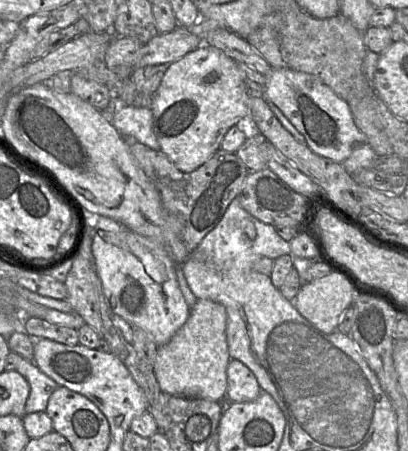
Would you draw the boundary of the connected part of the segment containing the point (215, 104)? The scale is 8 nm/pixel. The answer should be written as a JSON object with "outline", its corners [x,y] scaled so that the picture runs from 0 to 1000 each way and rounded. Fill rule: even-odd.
{"outline":[[[495,98],[422,137],[373,215],[375,284],[395,335],[449,381],[498,366],[534,330],[556,290],[598,259],[613,259],[613,211],[583,157],[581,137],[544,111]]]}

